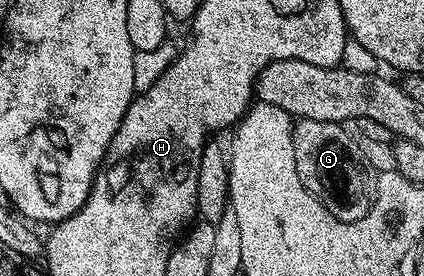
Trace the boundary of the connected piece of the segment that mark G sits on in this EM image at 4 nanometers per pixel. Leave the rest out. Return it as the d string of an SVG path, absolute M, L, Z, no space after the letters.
M296 120L291 130L295 170L303 186L325 206L329 215L339 221L360 221L375 201L377 173L371 170L363 154L364 146L343 129L346 128L338 121Z

